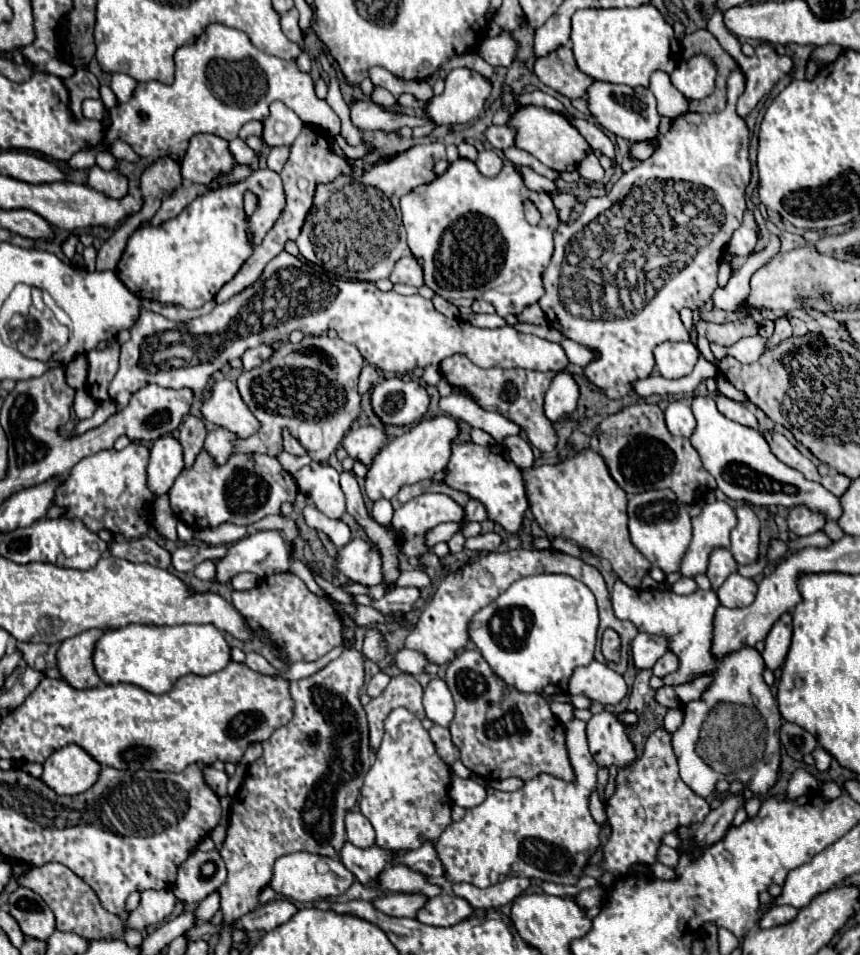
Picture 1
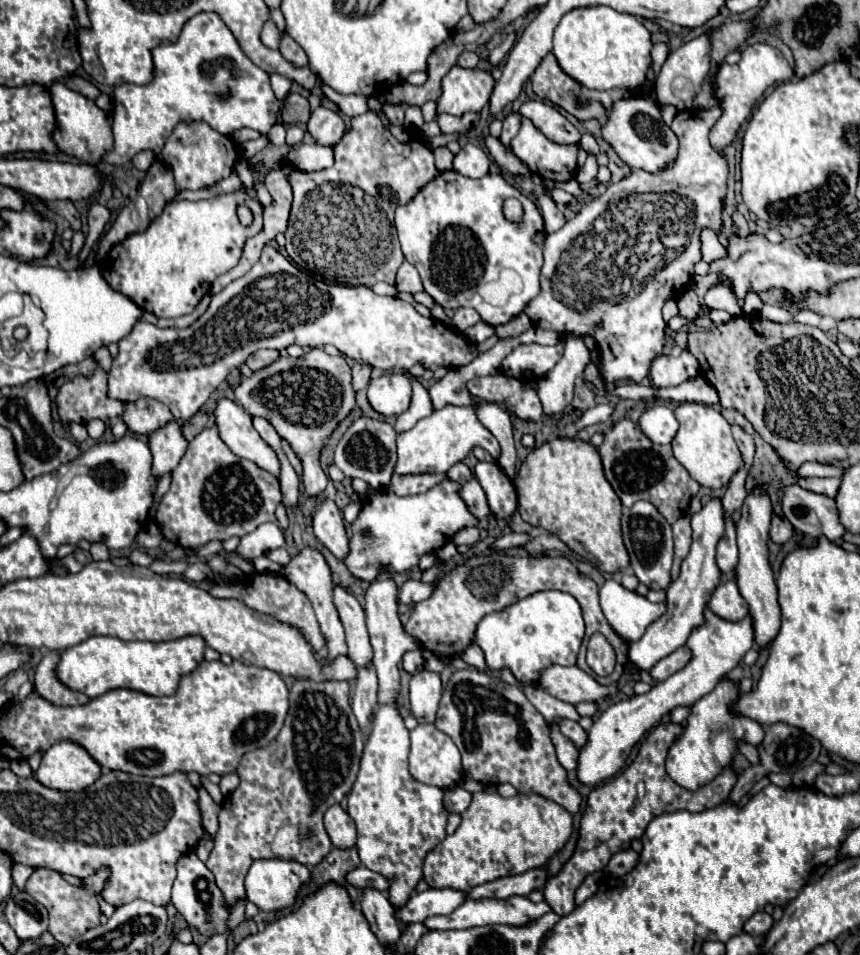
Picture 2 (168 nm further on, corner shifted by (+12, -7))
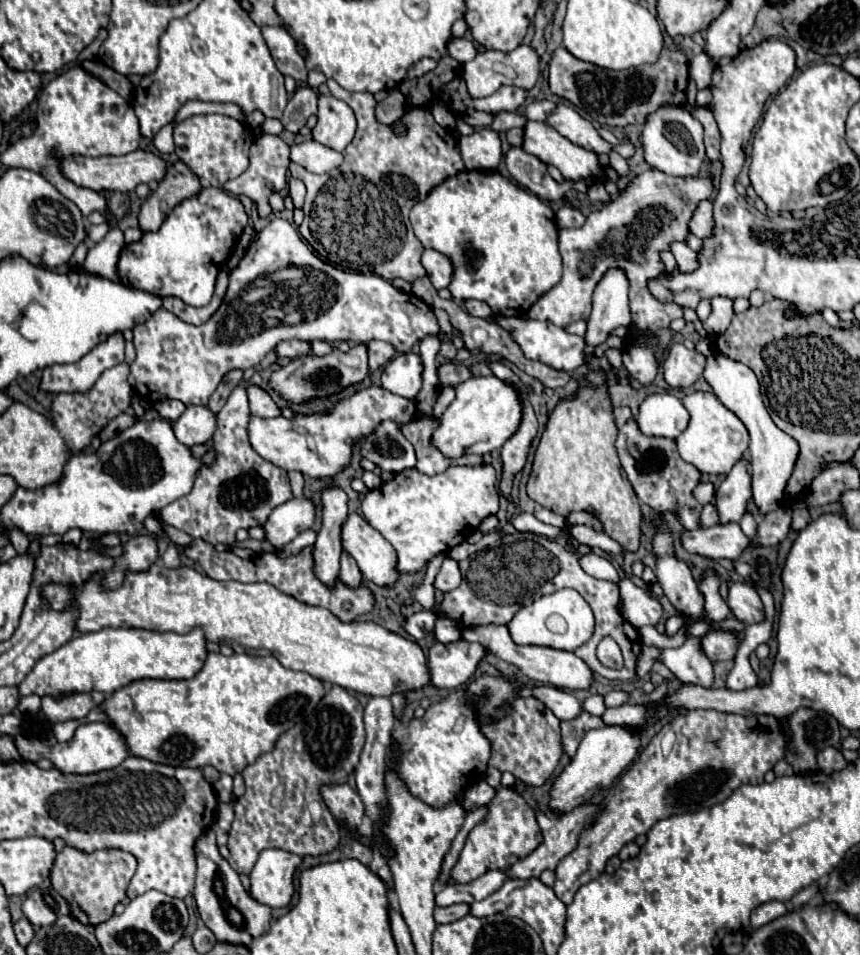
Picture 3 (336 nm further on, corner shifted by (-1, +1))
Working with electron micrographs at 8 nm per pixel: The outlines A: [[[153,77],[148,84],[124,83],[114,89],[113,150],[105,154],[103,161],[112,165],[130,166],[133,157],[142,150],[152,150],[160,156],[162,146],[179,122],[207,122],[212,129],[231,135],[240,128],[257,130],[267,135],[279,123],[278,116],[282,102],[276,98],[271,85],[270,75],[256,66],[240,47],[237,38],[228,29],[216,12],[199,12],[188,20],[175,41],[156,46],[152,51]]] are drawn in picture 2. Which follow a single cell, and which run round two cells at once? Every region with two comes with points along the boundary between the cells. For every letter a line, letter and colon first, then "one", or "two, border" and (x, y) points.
A: one

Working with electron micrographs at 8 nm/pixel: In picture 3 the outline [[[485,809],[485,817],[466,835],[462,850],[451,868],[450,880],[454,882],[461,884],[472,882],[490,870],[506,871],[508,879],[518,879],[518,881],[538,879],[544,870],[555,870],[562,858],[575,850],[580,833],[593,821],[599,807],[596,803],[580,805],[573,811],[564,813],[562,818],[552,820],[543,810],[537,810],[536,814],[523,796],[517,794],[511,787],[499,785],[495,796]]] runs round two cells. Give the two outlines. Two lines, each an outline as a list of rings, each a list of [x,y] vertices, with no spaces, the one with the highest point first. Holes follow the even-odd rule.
[[[499,785],[485,809],[485,817],[466,835],[462,850],[451,868],[450,880],[454,882],[472,882],[490,870],[507,871],[515,861],[528,857],[544,842],[536,813],[511,787]]]
[[[596,803],[580,805],[574,808],[573,811],[564,813],[564,816],[558,820],[552,820],[543,810],[537,810],[537,822],[541,828],[544,842],[542,842],[532,854],[529,854],[528,857],[522,858],[520,861],[515,861],[512,866],[507,869],[506,877],[508,877],[508,879],[518,879],[518,881],[529,880],[529,878],[538,879],[544,870],[555,870],[562,858],[565,858],[567,854],[575,850],[580,833],[593,821],[598,809],[599,807]]]

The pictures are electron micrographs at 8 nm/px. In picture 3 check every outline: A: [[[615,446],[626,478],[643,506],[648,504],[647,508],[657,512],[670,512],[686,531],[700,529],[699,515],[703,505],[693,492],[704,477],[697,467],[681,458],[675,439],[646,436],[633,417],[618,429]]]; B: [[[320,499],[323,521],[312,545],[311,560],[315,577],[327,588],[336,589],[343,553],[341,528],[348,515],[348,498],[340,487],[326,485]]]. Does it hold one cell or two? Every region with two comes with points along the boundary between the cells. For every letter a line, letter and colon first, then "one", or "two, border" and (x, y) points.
A: one
B: one

